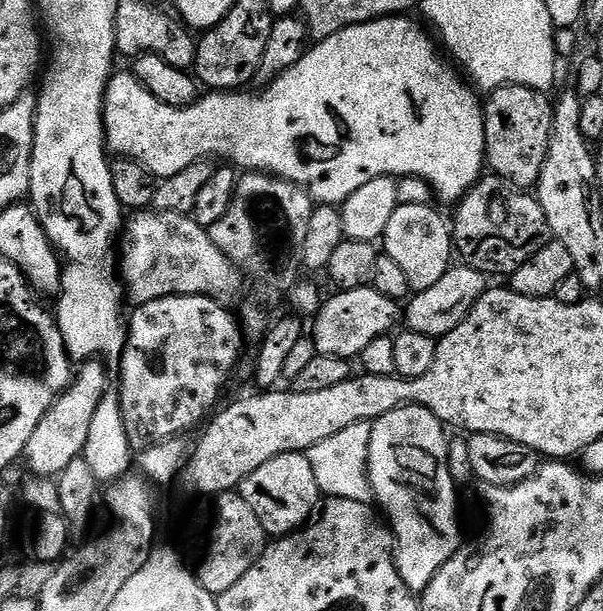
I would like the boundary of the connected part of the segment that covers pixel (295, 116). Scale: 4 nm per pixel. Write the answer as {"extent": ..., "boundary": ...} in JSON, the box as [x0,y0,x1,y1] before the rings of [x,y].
{"extent":[103,17,487,205],"boundary":[[[388,17],[374,19],[361,25],[353,25],[349,29],[341,29],[341,33],[333,33],[333,37],[318,40],[303,54],[301,61],[297,61],[297,65],[293,65],[281,77],[277,77],[274,82],[264,86],[260,95],[243,95],[247,93],[242,90],[230,93],[207,93],[192,107],[165,105],[161,101],[157,101],[157,97],[153,97],[153,93],[149,93],[149,89],[141,86],[134,74],[112,74],[111,81],[107,84],[107,97],[103,104],[103,125],[107,132],[108,148],[114,154],[116,151],[116,156],[139,163],[160,180],[179,175],[194,163],[210,160],[212,158],[210,155],[216,155],[217,158],[223,159],[219,161],[226,161],[239,169],[244,167],[242,169],[244,172],[266,173],[277,179],[295,183],[298,187],[302,187],[319,205],[342,205],[349,196],[357,193],[357,189],[361,189],[361,185],[369,185],[369,181],[386,175],[410,177],[428,183],[438,198],[440,195],[445,202],[452,203],[452,205],[458,204],[466,198],[467,194],[475,188],[476,183],[485,175],[487,138],[485,137],[485,121],[483,120],[484,104],[481,99],[478,99],[480,96],[477,94],[476,88],[441,54],[432,32],[422,22],[419,23],[414,23],[411,17]]]}

